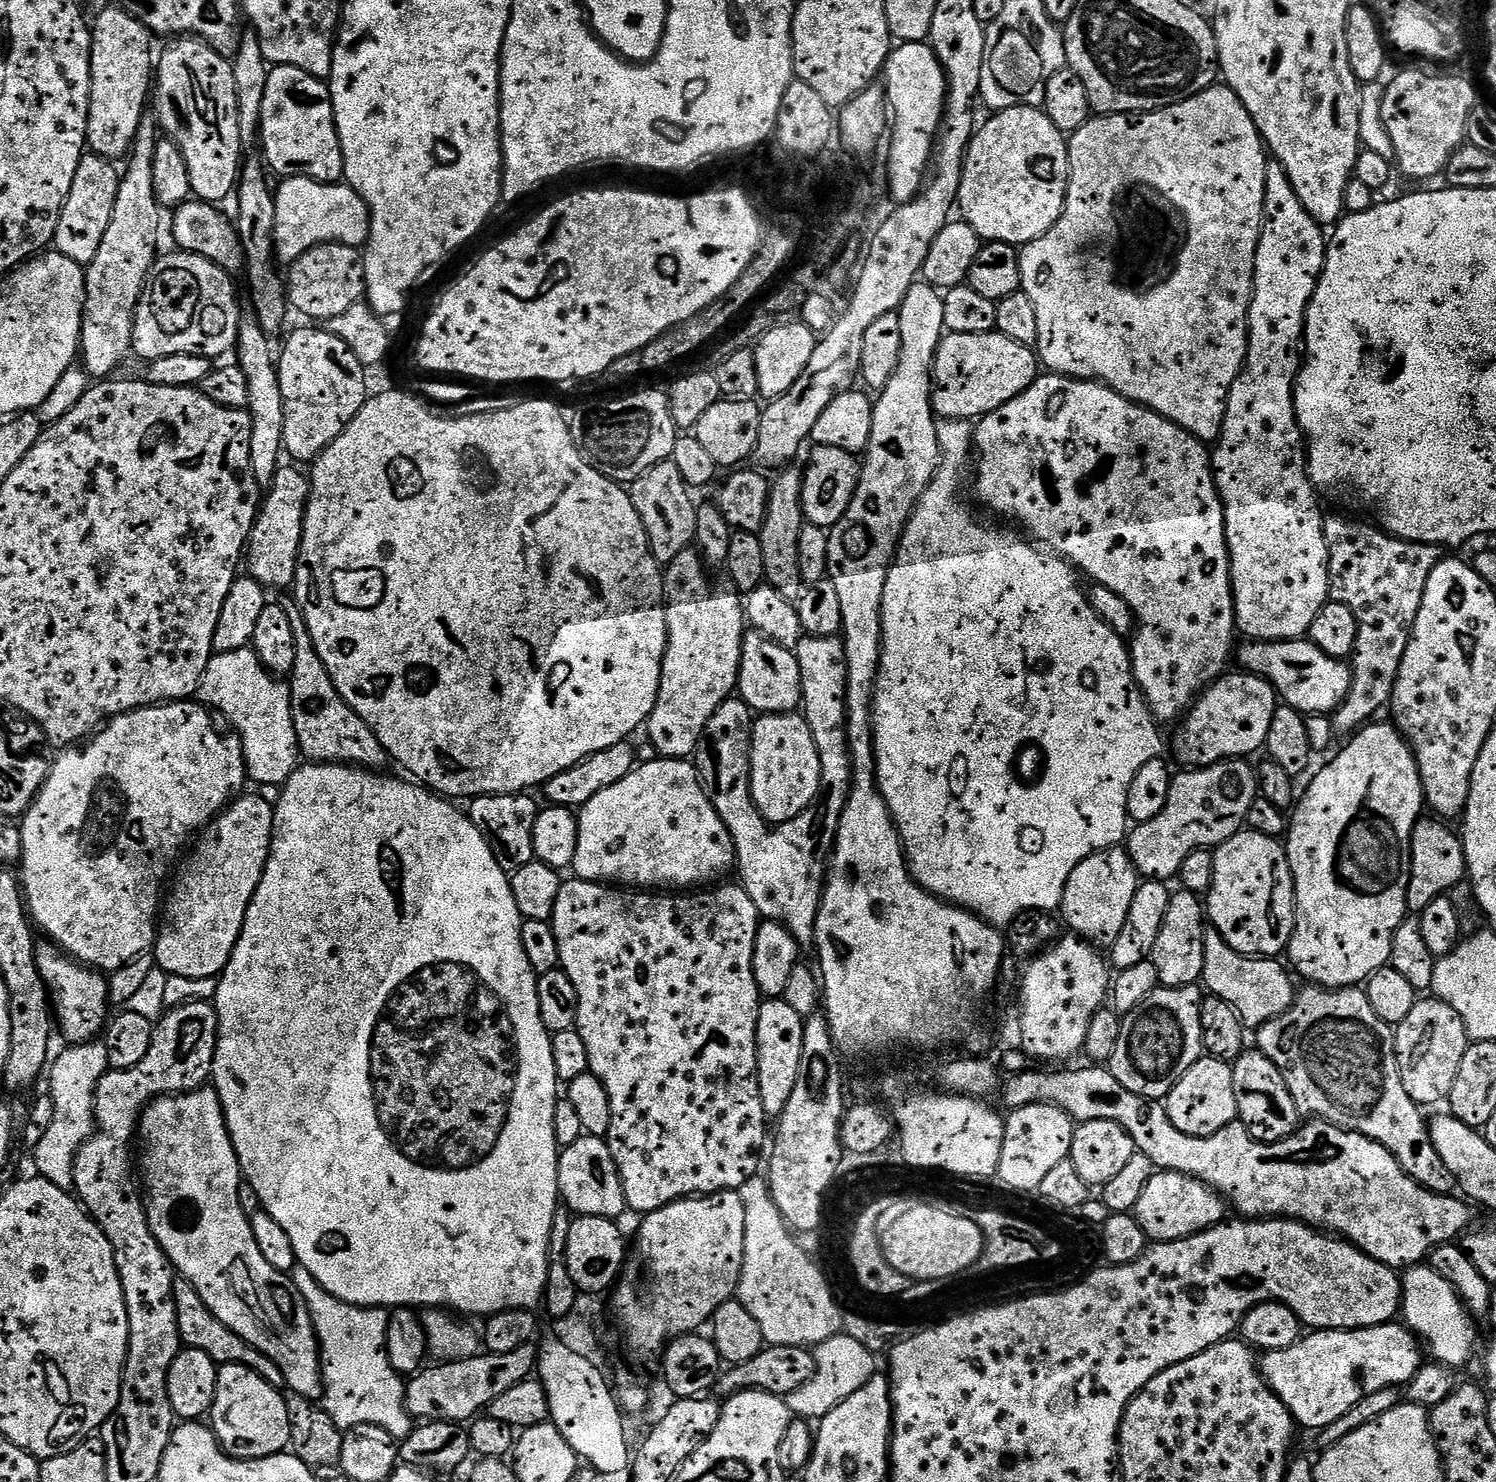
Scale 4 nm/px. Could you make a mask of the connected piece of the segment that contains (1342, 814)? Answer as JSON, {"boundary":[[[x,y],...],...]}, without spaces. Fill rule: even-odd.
{"boundary":[[[1369,722],[1359,732],[1355,733],[1345,743],[1349,744],[1309,782],[1308,789],[1305,792],[1303,789],[1302,795],[1295,801],[1294,811],[1291,813],[1286,833],[1286,851],[1292,871],[1292,881],[1296,887],[1296,925],[1286,949],[1286,957],[1288,956],[1289,960],[1287,963],[1291,965],[1294,972],[1294,967],[1296,967],[1297,973],[1295,972],[1295,975],[1297,977],[1300,975],[1304,982],[1329,990],[1333,988],[1355,988],[1363,985],[1377,970],[1385,967],[1392,958],[1394,933],[1409,915],[1408,887],[1410,886],[1410,862],[1412,861],[1412,835],[1414,834],[1414,826],[1422,818],[1423,812],[1420,811],[1425,811],[1426,808],[1424,787],[1420,777],[1420,764],[1416,761],[1416,753],[1413,752],[1412,745],[1404,739],[1404,735],[1397,730],[1395,724],[1391,722],[1376,723],[1380,722]]]}

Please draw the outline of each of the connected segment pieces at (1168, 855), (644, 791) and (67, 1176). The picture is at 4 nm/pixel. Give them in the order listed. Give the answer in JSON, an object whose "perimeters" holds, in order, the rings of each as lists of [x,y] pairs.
{"perimeters":[[[[1244,758],[1224,760],[1221,764],[1212,764],[1208,768],[1180,770],[1173,775],[1170,798],[1166,798],[1162,814],[1158,814],[1158,818],[1150,818],[1150,822],[1135,825],[1126,836],[1127,854],[1141,877],[1171,881],[1171,876],[1173,879],[1179,873],[1182,862],[1186,862],[1191,852],[1197,848],[1215,849],[1245,827],[1250,806],[1258,799],[1258,772],[1248,763]]],[[[655,759],[633,768],[622,782],[614,782],[614,786],[594,794],[579,809],[578,850],[572,863],[579,879],[635,886],[640,890],[688,890],[691,884],[707,885],[704,884],[707,880],[736,864],[736,848],[722,818],[704,793],[695,767],[688,760]]],[[[88,1041],[85,1044],[69,1045],[66,1050],[53,1057],[48,1068],[48,1095],[54,1102],[53,1121],[43,1132],[38,1146],[32,1150],[37,1175],[53,1182],[59,1189],[73,1189],[73,1162],[77,1151],[92,1136],[96,1127],[96,1115],[93,1112],[93,1094],[98,1082],[109,1071],[109,1056],[103,1041]]]]}

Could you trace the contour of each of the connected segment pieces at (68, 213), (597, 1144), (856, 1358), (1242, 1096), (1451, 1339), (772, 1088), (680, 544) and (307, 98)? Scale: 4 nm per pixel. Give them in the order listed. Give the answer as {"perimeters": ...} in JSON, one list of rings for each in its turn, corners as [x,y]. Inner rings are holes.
{"perimeters":[[[[95,154],[83,156],[78,162],[78,171],[74,174],[74,186],[70,186],[70,194],[62,206],[54,248],[81,266],[94,262],[98,249],[102,247],[102,237],[110,226],[122,175],[121,169],[119,167],[116,169],[116,166],[113,161],[105,160],[102,156]]],[[[580,1136],[574,1146],[560,1152],[558,1162],[558,1190],[563,1207],[576,1216],[597,1216],[607,1220],[620,1218],[626,1212],[622,1178],[614,1166],[614,1154],[603,1136]]],[[[841,1332],[822,1342],[813,1351],[815,1358],[814,1378],[785,1397],[788,1409],[795,1417],[819,1420],[830,1412],[839,1402],[850,1398],[854,1391],[860,1390],[877,1373],[877,1357],[866,1346],[848,1334]]],[[[1245,1050],[1240,1057],[1231,1061],[1231,1065],[1234,1078],[1234,1102],[1239,1123],[1244,1124],[1248,1133],[1261,1142],[1275,1142],[1286,1136],[1293,1136],[1296,1129],[1301,1127],[1302,1117],[1286,1086],[1286,1078],[1282,1078],[1282,1070],[1278,1070],[1278,1066],[1274,1066],[1274,1062],[1270,1062],[1270,1058],[1266,1058],[1266,1054],[1262,1054],[1259,1050]]],[[[1429,1265],[1407,1269],[1401,1281],[1401,1315],[1405,1325],[1430,1348],[1437,1363],[1457,1370],[1472,1356],[1476,1346],[1477,1323],[1467,1305],[1446,1281]]],[[[768,998],[760,1005],[756,1027],[756,1073],[765,1117],[779,1118],[790,1102],[794,1082],[798,1082],[798,1066],[802,1066],[802,1038],[805,1017],[782,998]]],[[[672,459],[650,466],[650,470],[631,481],[630,495],[634,502],[634,510],[638,510],[638,518],[642,518],[642,526],[648,535],[648,544],[652,547],[654,558],[661,566],[674,562],[678,554],[693,547],[698,504],[697,501],[692,501],[693,493]]],[[[277,64],[269,71],[258,140],[261,145],[264,143],[262,156],[267,167],[275,175],[277,172],[277,177],[305,176],[323,184],[344,180],[344,159],[329,85],[306,74],[306,70]]]]}

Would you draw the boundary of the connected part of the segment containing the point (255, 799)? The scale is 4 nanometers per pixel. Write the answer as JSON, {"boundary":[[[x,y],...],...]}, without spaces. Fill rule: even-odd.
{"boundary":[[[241,794],[199,833],[200,841],[196,844],[196,849],[192,853],[187,853],[186,859],[183,861],[184,869],[180,872],[180,877],[176,880],[176,885],[171,888],[166,896],[166,903],[162,908],[162,919],[158,924],[156,934],[156,942],[154,945],[154,964],[166,972],[168,976],[181,976],[182,978],[216,978],[224,971],[226,965],[230,962],[230,958],[234,954],[234,946],[238,942],[238,938],[242,934],[242,926],[246,922],[246,910],[250,910],[250,902],[254,898],[254,894],[258,890],[258,882],[262,882],[262,874],[266,870],[266,862],[270,854],[270,846],[272,845],[272,831],[274,830],[274,814],[275,807],[266,802],[266,798],[262,798],[259,794]]]}

